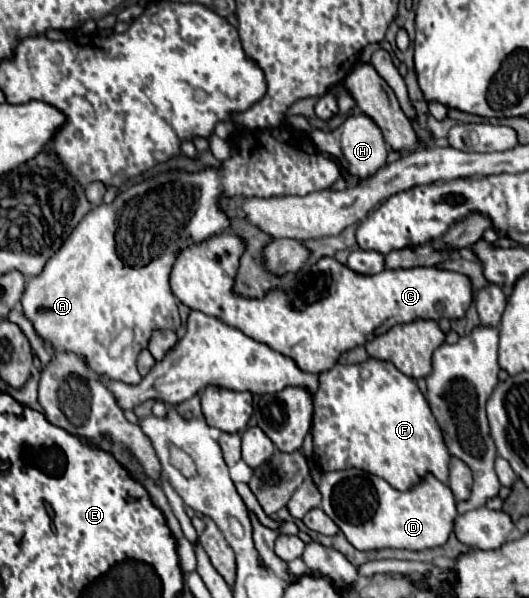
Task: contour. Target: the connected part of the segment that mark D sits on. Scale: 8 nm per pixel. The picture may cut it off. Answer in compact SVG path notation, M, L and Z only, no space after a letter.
M357 468L325 472L319 484L323 496L323 512L341 528L345 538L357 550L405 548L427 550L443 546L455 524L455 496L451 488L433 476L425 476L413 490L399 492L379 476Z

